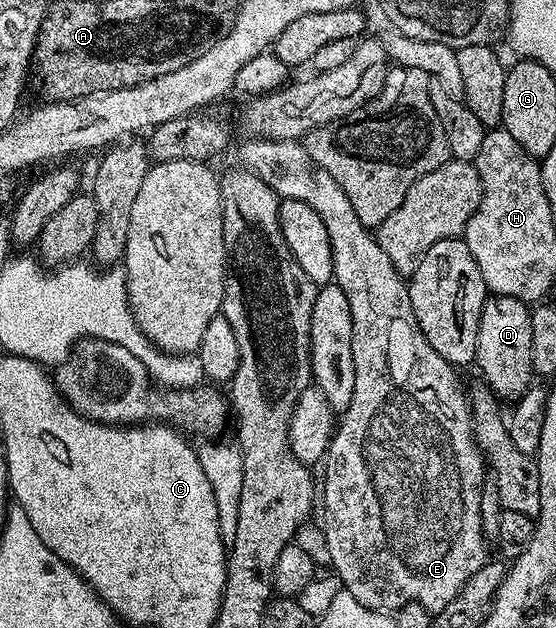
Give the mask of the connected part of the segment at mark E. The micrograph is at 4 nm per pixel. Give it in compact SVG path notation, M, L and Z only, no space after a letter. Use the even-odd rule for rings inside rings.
M271 138L246 140L246 143L238 150L238 158L242 161L239 163L245 169L253 170L260 176L260 180L264 180L264 184L271 186L278 194L279 199L300 200L311 206L320 216L320 220L324 220L324 228L328 228L328 236L332 244L333 281L348 296L348 308L352 312L352 364L356 368L356 388L352 388L352 400L341 415L334 437L330 440L330 448L326 451L324 459L326 479L323 482L321 479L320 482L320 510L322 506L322 518L326 521L326 554L330 557L331 564L334 565L331 566L333 573L337 574L344 589L352 596L356 596L356 600L360 600L360 604L364 604L364 608L397 612L404 604L419 602L421 606L431 612L442 610L448 604L452 604L452 600L456 600L460 588L464 588L466 581L472 576L476 576L476 572L480 572L480 568L488 560L488 554L486 554L488 540L484 536L480 524L484 459L481 450L478 449L478 443L474 441L474 426L470 423L470 400L464 386L462 390L461 384L458 383L459 371L451 366L448 360L444 360L444 356L440 356L440 352L436 352L436 348L432 348L432 344L428 344L428 340L412 312L412 300L407 279L392 264L388 252L384 252L384 248L380 248L377 237L362 223L360 216L356 216L356 212L352 208L352 200L348 200L348 196L344 196L340 184L336 184L336 180L332 180L332 176L328 176L328 172L324 172L324 168L320 168L320 164L316 164L312 160L312 156L301 141L274 142Z

